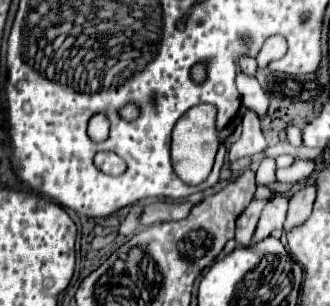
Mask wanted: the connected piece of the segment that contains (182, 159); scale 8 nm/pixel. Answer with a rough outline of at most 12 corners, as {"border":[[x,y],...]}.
{"border":[[213,105],[191,107],[173,129],[171,161],[189,185],[211,173],[219,139]]}

